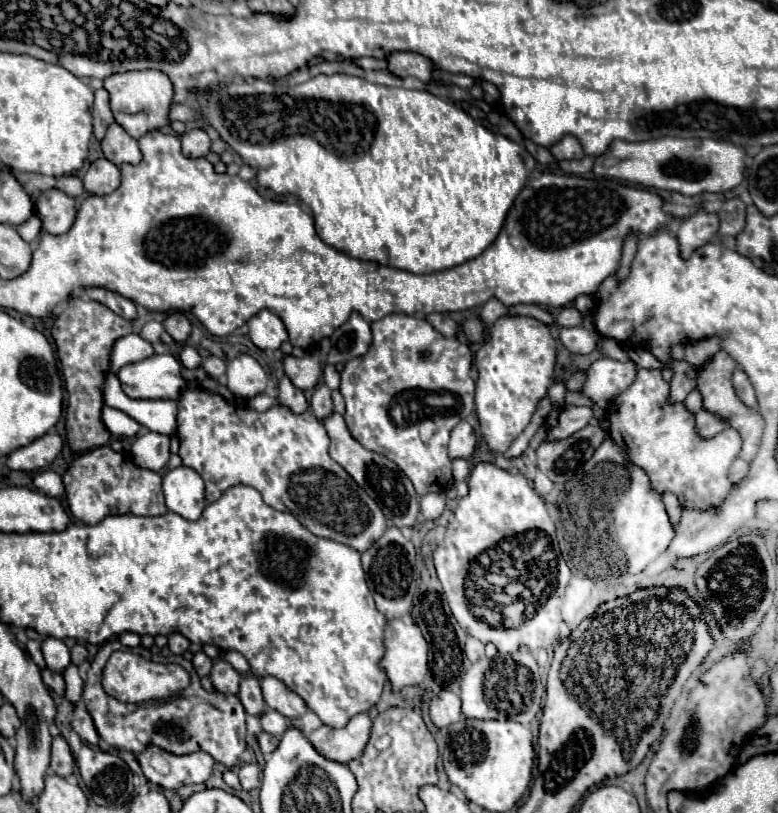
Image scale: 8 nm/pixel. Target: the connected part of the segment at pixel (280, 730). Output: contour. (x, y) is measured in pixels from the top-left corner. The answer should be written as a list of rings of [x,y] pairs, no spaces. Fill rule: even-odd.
[[[266,709],[266,715],[262,715],[262,727],[264,727],[264,731],[268,731],[268,733],[272,733],[272,735],[278,735],[278,737],[282,737],[284,735],[284,731],[290,727],[290,719],[288,717],[284,717],[282,713],[278,713],[278,711],[270,711],[270,709]]]

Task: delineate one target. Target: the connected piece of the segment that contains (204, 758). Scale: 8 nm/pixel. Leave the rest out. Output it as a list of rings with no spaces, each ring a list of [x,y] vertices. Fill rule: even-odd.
[[[148,747],[136,759],[146,779],[154,785],[160,785],[162,789],[180,789],[188,783],[206,783],[216,765],[216,761],[204,751],[178,757],[166,751],[158,751],[158,747]]]

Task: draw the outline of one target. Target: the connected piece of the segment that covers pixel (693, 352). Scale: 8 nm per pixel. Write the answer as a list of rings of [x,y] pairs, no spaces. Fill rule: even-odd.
[[[708,337],[702,341],[690,343],[690,345],[686,345],[686,357],[684,359],[696,367],[702,367],[720,349],[720,343],[722,343],[720,337]]]

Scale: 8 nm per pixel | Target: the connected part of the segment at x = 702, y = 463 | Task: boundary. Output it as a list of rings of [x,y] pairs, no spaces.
[[[638,369],[634,383],[614,399],[614,405],[610,405],[608,421],[610,421],[608,431],[614,439],[614,443],[628,453],[628,457],[634,465],[638,465],[646,471],[646,475],[650,477],[652,489],[656,493],[660,493],[660,495],[674,493],[680,499],[684,509],[696,509],[696,511],[714,509],[714,511],[718,511],[722,507],[722,503],[726,501],[726,497],[732,489],[732,481],[728,479],[728,469],[742,449],[740,433],[732,427],[726,427],[724,431],[720,431],[714,437],[708,437],[708,439],[700,437],[696,433],[694,413],[690,413],[684,407],[684,403],[670,401],[670,383],[662,379],[660,369]]]

